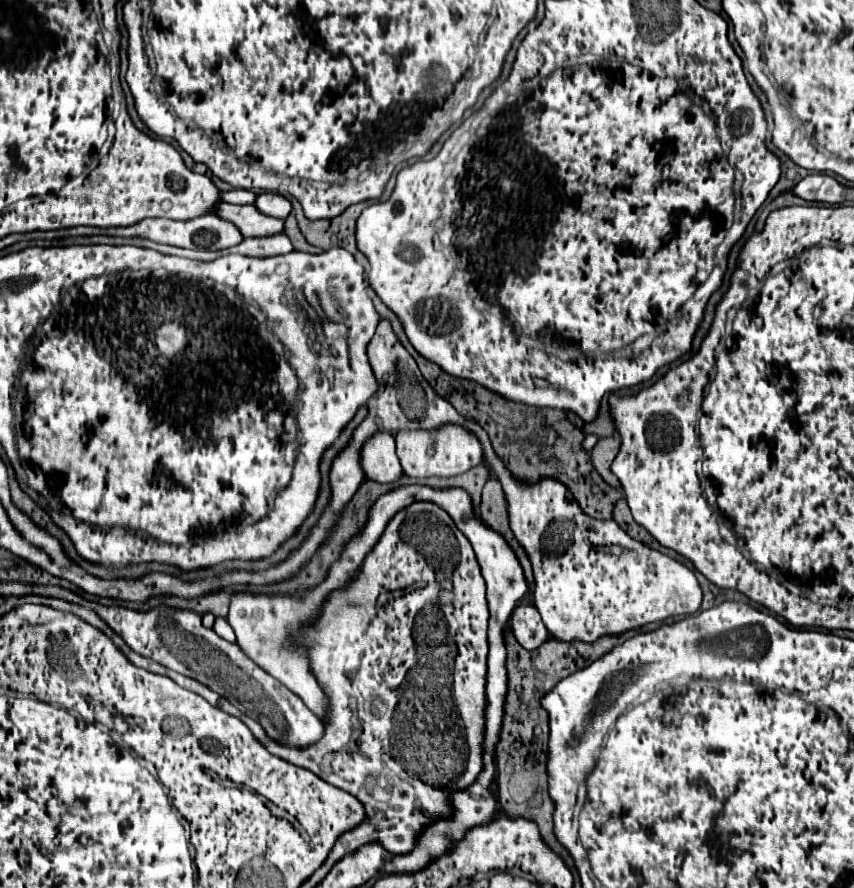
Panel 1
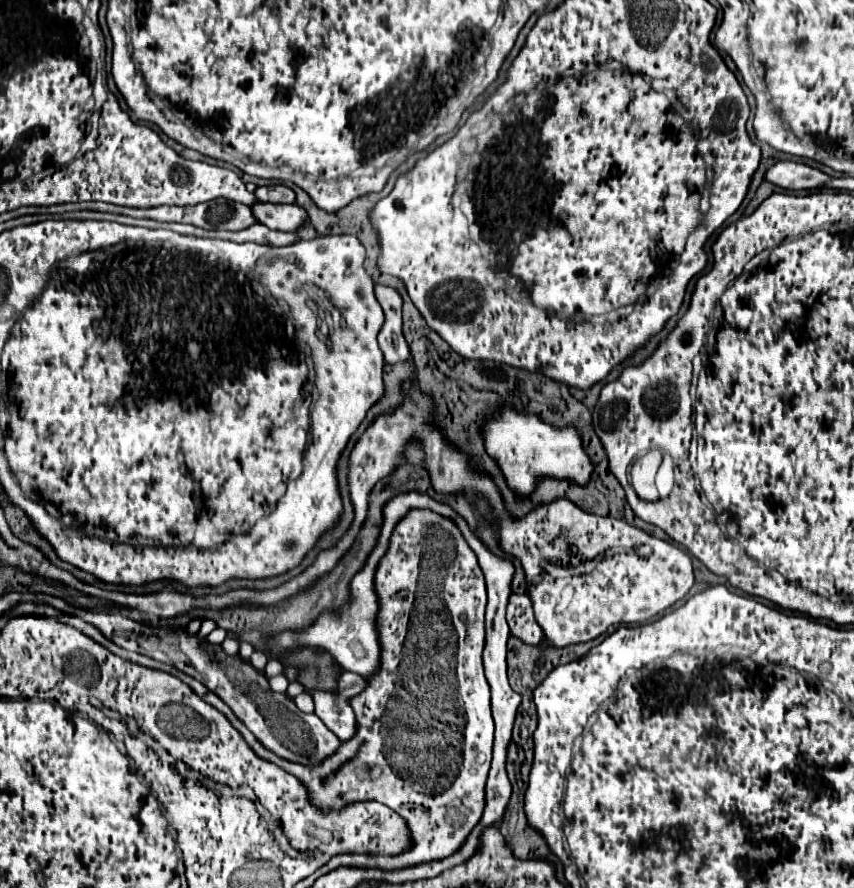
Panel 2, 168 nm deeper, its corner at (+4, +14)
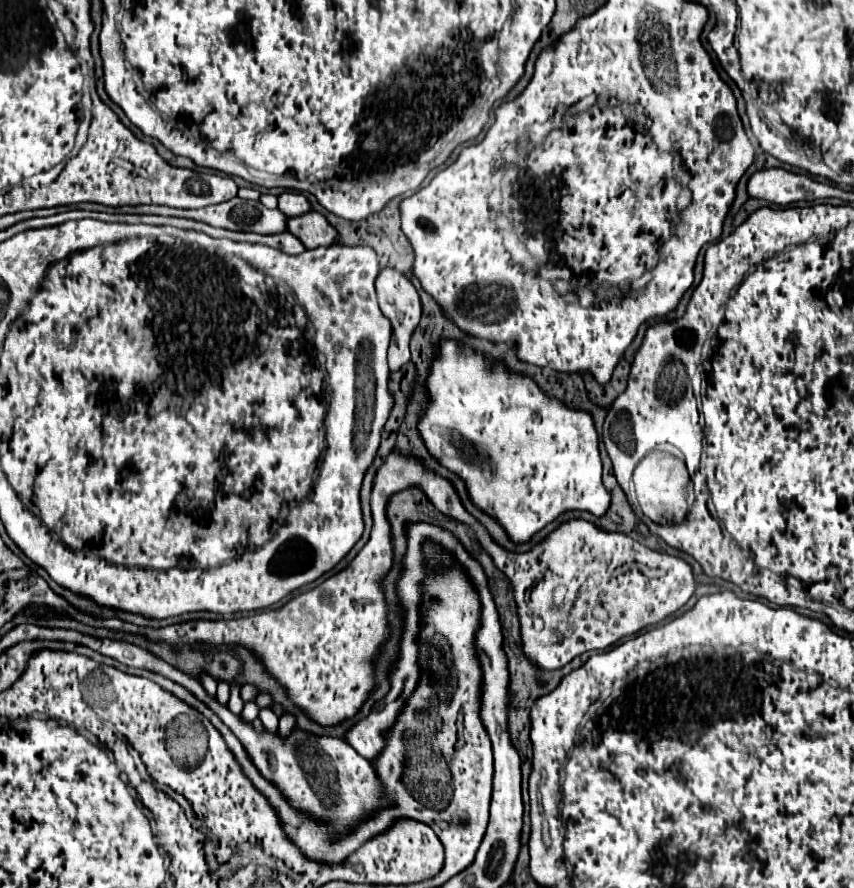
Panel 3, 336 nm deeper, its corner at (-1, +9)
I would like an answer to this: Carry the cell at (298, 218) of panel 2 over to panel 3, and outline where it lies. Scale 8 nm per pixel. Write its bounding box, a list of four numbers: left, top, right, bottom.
[286,212,336,248]

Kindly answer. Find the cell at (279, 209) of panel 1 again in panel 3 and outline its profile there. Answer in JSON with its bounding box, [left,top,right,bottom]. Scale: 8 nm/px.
[278,192,310,218]

